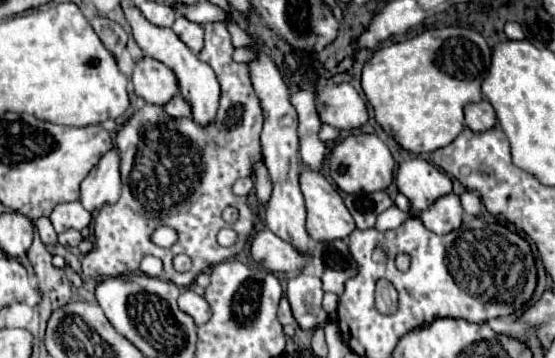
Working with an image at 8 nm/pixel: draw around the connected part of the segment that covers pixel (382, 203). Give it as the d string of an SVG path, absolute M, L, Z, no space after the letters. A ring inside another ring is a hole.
M385 191L377 193L355 193L355 195L343 195L343 201L347 209L351 211L357 229L371 229L375 225L375 219L381 211L393 207L391 197Z

